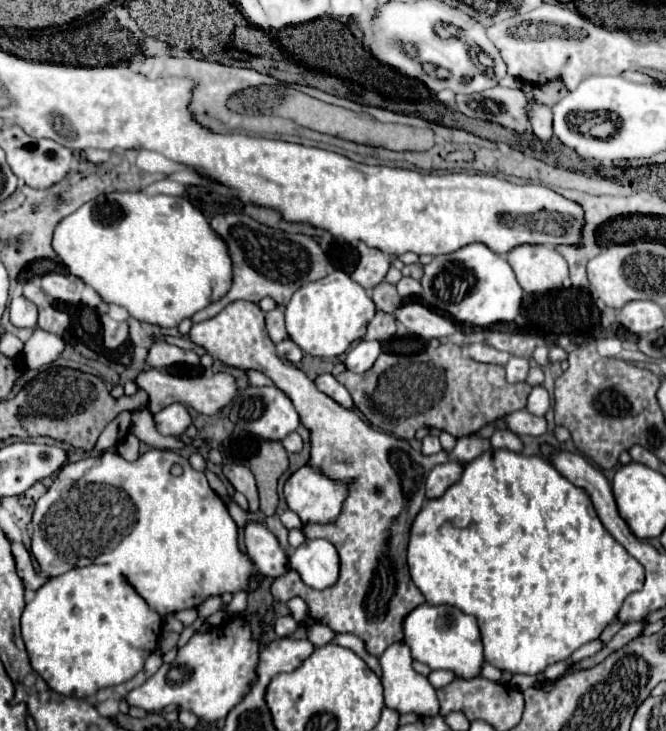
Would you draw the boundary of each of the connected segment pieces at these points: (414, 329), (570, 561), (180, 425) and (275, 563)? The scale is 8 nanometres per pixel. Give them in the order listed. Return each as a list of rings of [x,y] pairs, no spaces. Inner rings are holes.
[[[407,303],[395,311],[395,317],[415,335],[431,341],[431,339],[441,339],[449,337],[455,331],[459,331],[457,323],[429,311],[421,303]]]
[[[507,449],[485,451],[483,455],[479,455],[479,459],[467,463],[463,477],[455,485],[451,485],[443,497],[425,501],[423,509],[419,511],[411,527],[407,559],[409,559],[411,579],[423,593],[425,601],[429,605],[453,605],[463,613],[477,617],[487,663],[491,663],[501,671],[523,673],[523,675],[541,675],[547,669],[547,665],[569,659],[571,653],[577,651],[581,645],[597,639],[603,633],[603,629],[617,617],[625,597],[633,591],[639,591],[645,581],[643,565],[635,557],[631,557],[627,549],[621,543],[617,543],[611,537],[611,533],[603,527],[595,507],[591,505],[591,499],[585,495],[583,489],[569,483],[543,457],[527,457],[523,453],[513,453]]]
[[[173,403],[173,405],[165,407],[157,415],[153,415],[153,419],[155,419],[155,427],[161,435],[183,435],[185,429],[191,425],[191,417],[189,417],[185,405],[181,405],[181,403]]]
[[[249,523],[245,527],[245,547],[249,559],[263,577],[277,579],[289,571],[289,561],[279,541],[265,525]]]

